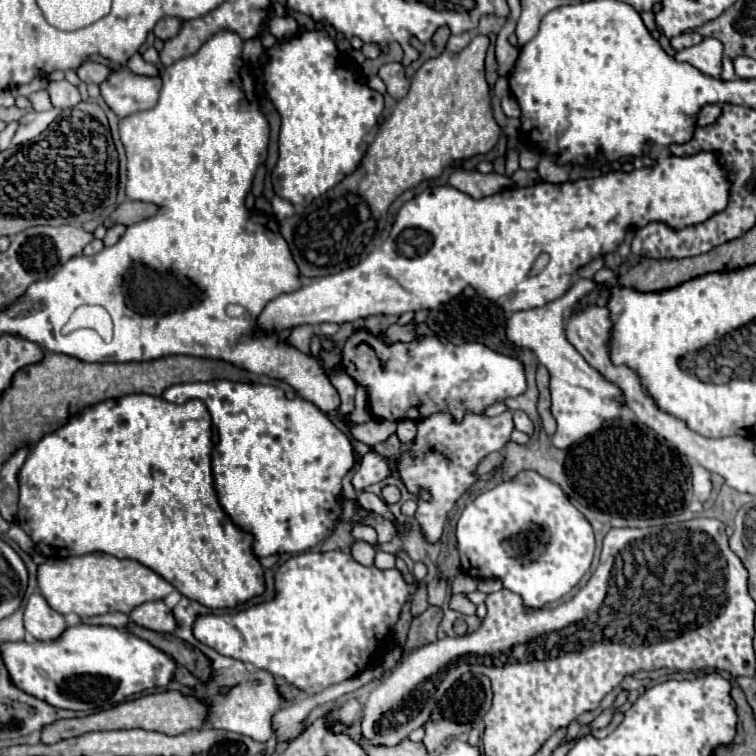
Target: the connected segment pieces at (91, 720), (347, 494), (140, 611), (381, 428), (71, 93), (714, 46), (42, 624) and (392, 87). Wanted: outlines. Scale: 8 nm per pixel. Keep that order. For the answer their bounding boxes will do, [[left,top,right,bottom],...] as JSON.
[[42,690,208,744],[342,452,358,500],[130,600,176,634],[346,420,396,446],[46,80,80,108],[674,38,722,76],[24,594,66,640],[378,62,410,100]]

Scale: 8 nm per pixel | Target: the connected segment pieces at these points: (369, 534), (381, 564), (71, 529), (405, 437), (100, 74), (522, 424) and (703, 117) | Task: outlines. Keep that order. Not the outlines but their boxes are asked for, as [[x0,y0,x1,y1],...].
[[352,524,376,544],[374,552,396,570],[18,394,264,608],[398,420,418,442],[76,62,110,84],[512,410,534,434],[698,104,722,126]]

